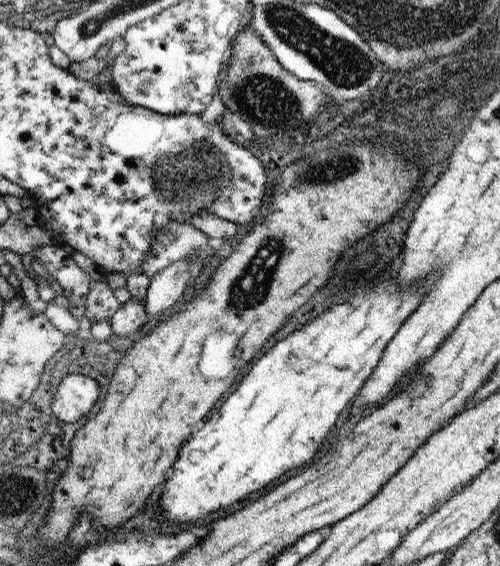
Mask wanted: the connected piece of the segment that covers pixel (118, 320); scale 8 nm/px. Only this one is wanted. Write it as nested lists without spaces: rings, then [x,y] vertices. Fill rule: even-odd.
[[[129,299],[121,304],[120,309],[112,316],[113,336],[130,336],[137,332],[149,316],[145,307],[146,299]]]

